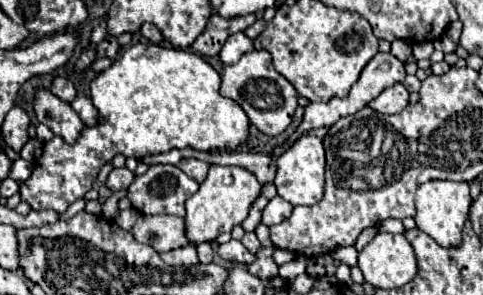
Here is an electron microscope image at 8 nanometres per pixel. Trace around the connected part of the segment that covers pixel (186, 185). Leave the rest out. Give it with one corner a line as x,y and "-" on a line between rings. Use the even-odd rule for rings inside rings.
150,165
150,169
144,175
136,175
134,183
128,187
128,199
132,201
132,205
144,213
144,215
186,215
184,203
186,199
198,191
198,183
194,179
190,179
182,169
178,169
176,165

